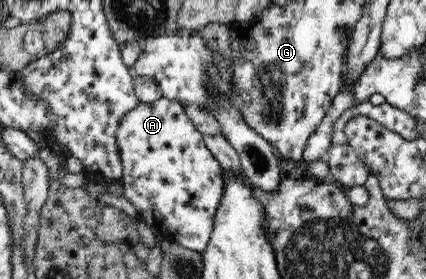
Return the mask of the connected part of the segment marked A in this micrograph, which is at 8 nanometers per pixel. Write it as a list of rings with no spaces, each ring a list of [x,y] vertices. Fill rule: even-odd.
[[[159,98],[150,104],[138,104],[134,111],[121,120],[117,144],[123,161],[123,196],[139,210],[139,219],[163,241],[180,243],[188,251],[202,253],[207,248],[213,230],[214,216],[225,190],[225,179],[219,161],[208,150],[204,135],[189,120],[183,103]]]

